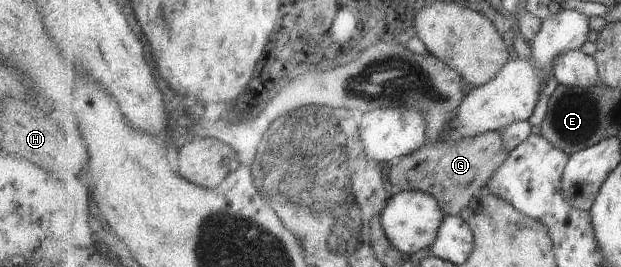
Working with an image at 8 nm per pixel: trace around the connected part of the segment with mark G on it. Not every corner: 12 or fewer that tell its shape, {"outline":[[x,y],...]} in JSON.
{"outline":[[501,131],[429,142],[392,163],[403,191],[456,216],[509,158]]}

